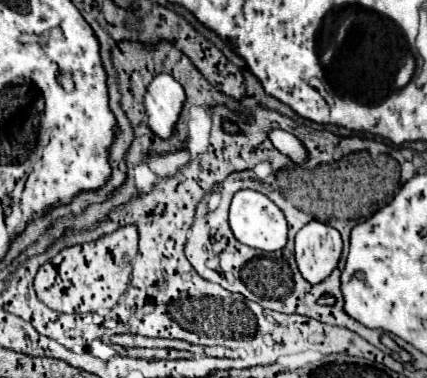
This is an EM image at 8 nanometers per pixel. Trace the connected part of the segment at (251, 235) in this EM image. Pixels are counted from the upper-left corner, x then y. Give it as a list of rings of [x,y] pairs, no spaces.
[[[250,189],[238,191],[230,204],[228,222],[234,231],[234,237],[248,247],[256,247],[262,251],[278,251],[286,245],[286,235],[288,235],[286,219],[280,213],[280,209],[262,193]]]

